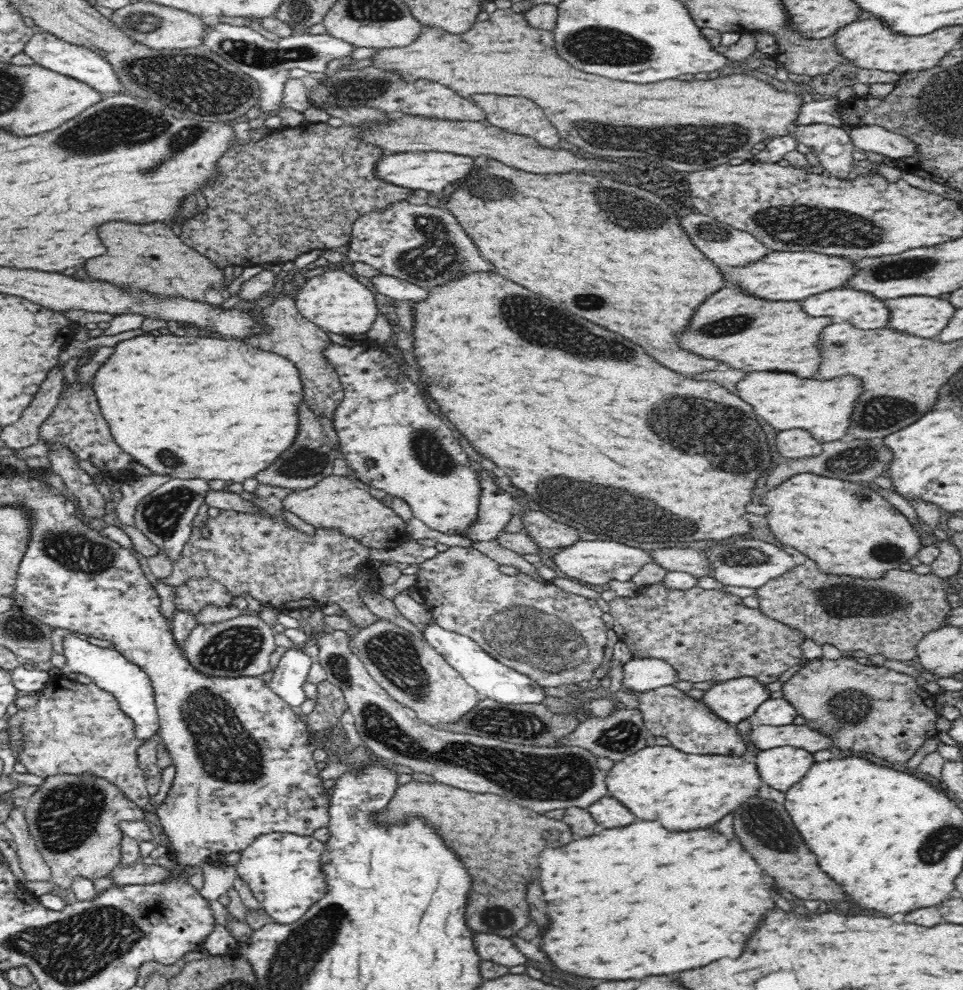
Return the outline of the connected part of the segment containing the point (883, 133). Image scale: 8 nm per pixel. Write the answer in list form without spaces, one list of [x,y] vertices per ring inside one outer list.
[[[876,125],[854,126],[849,135],[858,151],[877,152],[892,159],[914,152],[914,143],[910,139]]]

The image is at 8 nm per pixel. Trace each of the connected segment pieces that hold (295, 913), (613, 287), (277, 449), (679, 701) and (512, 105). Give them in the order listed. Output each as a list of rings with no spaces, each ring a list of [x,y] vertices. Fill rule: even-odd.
[[[270,832],[259,836],[250,847],[243,850],[241,859],[234,866],[237,877],[248,884],[248,888],[262,906],[262,912],[281,925],[294,924],[330,890],[329,874],[323,864],[329,843],[312,836],[292,832]]]
[[[490,156],[487,160],[488,165],[477,168],[472,164],[462,179],[448,184],[455,186],[455,190],[446,200],[446,210],[474,241],[480,255],[492,262],[498,274],[534,294],[562,300],[564,308],[572,314],[640,344],[648,356],[667,369],[685,376],[714,369],[716,362],[706,362],[698,355],[680,350],[672,334],[684,328],[694,308],[712,292],[720,290],[724,282],[718,267],[696,250],[678,220],[674,220],[674,210],[662,198],[596,174],[526,172],[508,168]]]
[[[136,336],[124,342],[118,342],[112,350],[112,356],[98,368],[91,384],[92,392],[98,400],[98,406],[102,410],[104,420],[110,426],[110,432],[120,444],[120,448],[130,454],[136,462],[140,462],[151,475],[168,476],[171,479],[192,480],[192,478],[206,478],[206,480],[224,480],[228,483],[236,481],[242,483],[246,478],[254,476],[256,472],[270,466],[280,452],[284,452],[294,436],[296,436],[296,406],[302,400],[302,388],[300,378],[294,368],[294,364],[282,356],[276,356],[273,352],[264,352],[258,348],[252,348],[250,344],[242,342],[242,339],[234,338],[182,338],[182,336]]]
[[[662,686],[654,691],[637,694],[641,696],[644,722],[654,737],[666,738],[671,746],[686,754],[714,754],[718,756],[741,757],[745,752],[743,739],[731,724],[721,721],[712,711],[708,711],[699,700],[687,698],[682,691]]]
[[[474,96],[472,101],[478,102],[487,112],[487,120],[498,128],[533,138],[549,149],[556,148],[560,142],[556,126],[532,100],[516,96]]]

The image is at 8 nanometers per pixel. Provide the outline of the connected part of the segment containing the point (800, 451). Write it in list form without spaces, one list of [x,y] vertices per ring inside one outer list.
[[[804,430],[778,432],[774,438],[774,446],[782,458],[817,457],[823,450],[822,445],[816,444]]]

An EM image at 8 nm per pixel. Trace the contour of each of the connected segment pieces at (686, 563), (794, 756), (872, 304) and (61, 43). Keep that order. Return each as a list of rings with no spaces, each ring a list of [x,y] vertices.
[[[656,548],[648,553],[648,557],[666,572],[686,572],[695,577],[708,575],[707,558],[690,548]]]
[[[786,746],[758,752],[754,767],[760,782],[786,792],[804,778],[812,764],[814,755],[811,752]]]
[[[828,290],[802,300],[802,312],[808,316],[828,316],[834,324],[850,322],[854,328],[874,330],[888,320],[884,304],[856,290]]]
[[[43,31],[42,33],[34,34],[26,43],[23,53],[30,57],[36,65],[62,76],[78,80],[78,82],[84,83],[99,94],[122,91],[112,67],[106,63],[106,60],[86,48],[70,44],[49,32]]]

